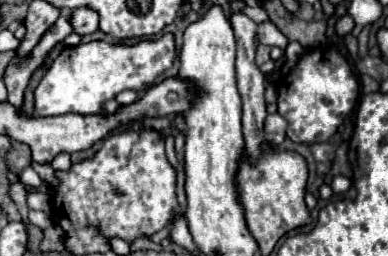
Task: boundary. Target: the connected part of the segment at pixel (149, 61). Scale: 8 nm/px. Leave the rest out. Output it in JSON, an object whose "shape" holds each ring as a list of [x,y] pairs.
{"shape":[[[164,33],[158,39],[144,39],[134,45],[110,41],[110,39],[94,39],[90,43],[80,43],[76,47],[66,47],[54,59],[52,67],[42,77],[40,85],[34,91],[34,107],[40,117],[48,115],[64,115],[64,113],[80,113],[90,115],[98,113],[98,107],[106,99],[114,99],[116,93],[132,89],[142,93],[148,89],[156,77],[168,71],[176,59],[176,43],[172,33]]]}

